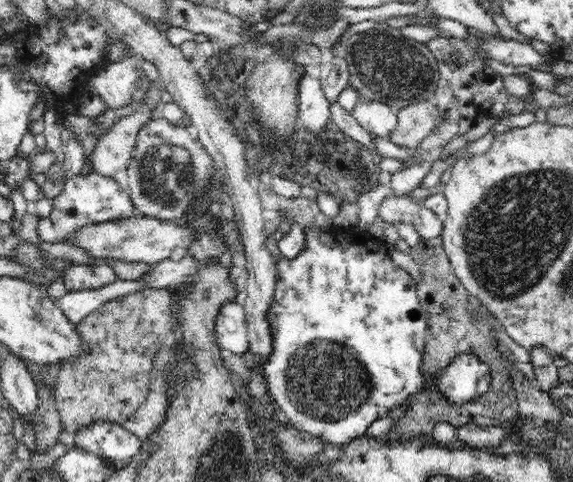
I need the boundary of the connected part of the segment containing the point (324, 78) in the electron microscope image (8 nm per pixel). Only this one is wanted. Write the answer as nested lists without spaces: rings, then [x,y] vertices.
[[[344,55],[333,56],[330,62],[320,65],[319,81],[324,96],[336,103],[339,96],[351,86],[349,64]]]

